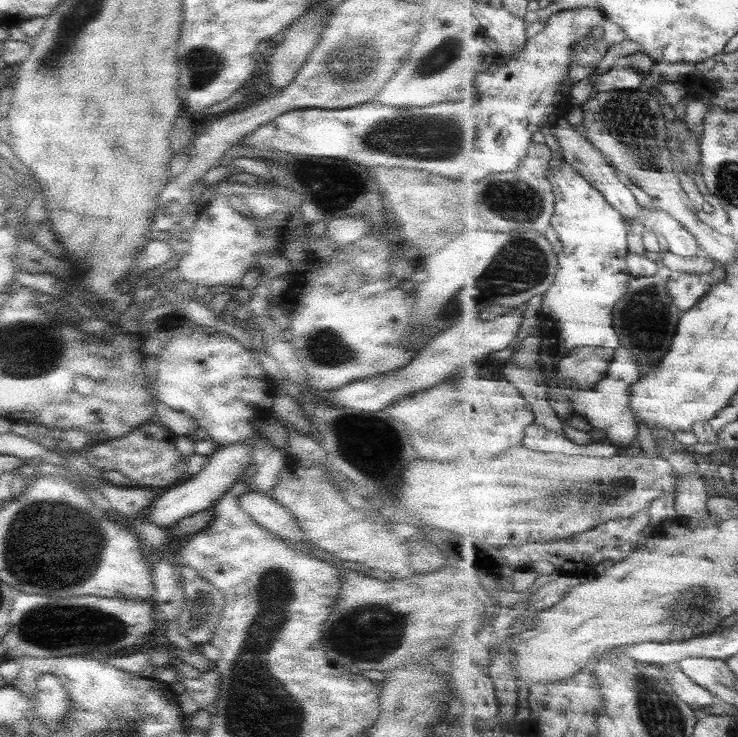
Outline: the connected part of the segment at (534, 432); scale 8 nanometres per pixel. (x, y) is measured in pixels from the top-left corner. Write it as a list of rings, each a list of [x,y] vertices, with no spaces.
[[[539,424],[529,426],[529,430],[525,432],[525,442],[523,446],[529,446],[531,450],[541,452],[557,452],[557,454],[571,454],[571,456],[579,456],[583,454],[583,446],[571,442],[569,438],[565,438],[564,434],[547,430]]]

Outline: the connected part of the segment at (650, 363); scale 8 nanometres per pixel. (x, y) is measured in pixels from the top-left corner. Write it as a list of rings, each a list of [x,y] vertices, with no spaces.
[[[663,266],[653,276],[633,278],[627,286],[627,291],[613,308],[615,330],[620,333],[621,342],[629,350],[633,350],[642,372],[661,364],[665,354],[672,349],[672,342],[676,338],[680,319],[684,316],[681,310],[673,304],[673,299],[667,291],[669,278],[672,276],[673,273],[667,269],[667,266]]]

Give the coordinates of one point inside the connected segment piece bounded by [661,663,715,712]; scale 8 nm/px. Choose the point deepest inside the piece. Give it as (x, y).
(698, 697)

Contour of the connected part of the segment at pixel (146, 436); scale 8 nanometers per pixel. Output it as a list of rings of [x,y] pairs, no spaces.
[[[155,419],[145,421],[121,438],[83,449],[83,455],[91,465],[101,470],[116,470],[129,480],[129,487],[169,488],[186,477],[186,460],[181,458],[175,446],[176,435]]]

